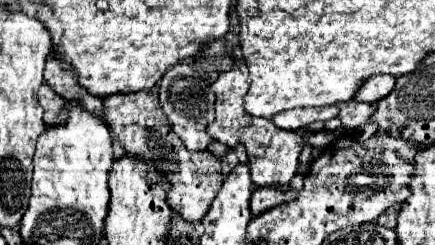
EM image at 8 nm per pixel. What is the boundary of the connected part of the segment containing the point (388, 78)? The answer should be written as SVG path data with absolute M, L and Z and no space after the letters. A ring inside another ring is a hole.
M376 75L376 77L368 79L364 83L364 87L360 87L360 91L356 91L354 99L364 101L364 103L376 103L394 89L394 81L396 79L392 75Z

